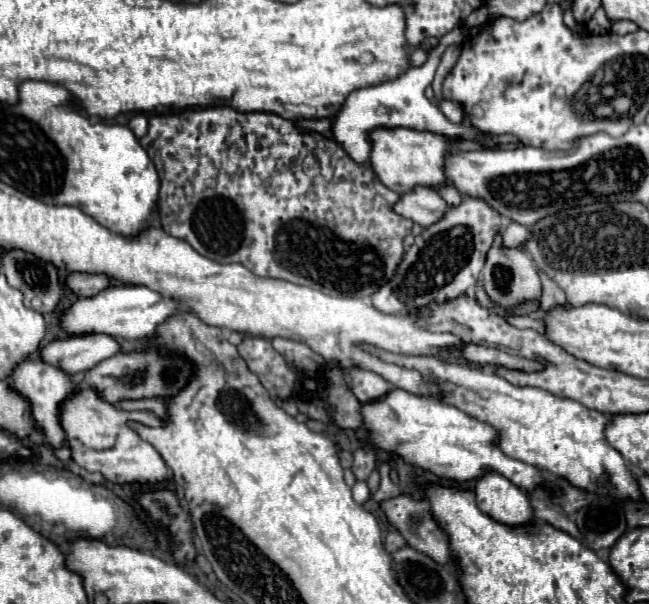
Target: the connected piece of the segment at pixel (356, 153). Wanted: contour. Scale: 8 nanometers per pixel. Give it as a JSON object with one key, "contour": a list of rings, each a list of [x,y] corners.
{"contour":[[[464,24],[456,26],[452,32],[448,32],[444,38],[440,38],[440,44],[436,48],[430,50],[428,62],[420,68],[410,68],[406,70],[402,76],[398,76],[396,80],[384,82],[384,84],[374,84],[368,88],[360,88],[352,94],[348,94],[348,100],[344,100],[344,108],[340,108],[340,112],[336,112],[336,116],[332,118],[332,134],[334,140],[358,162],[358,164],[366,164],[370,158],[370,140],[368,140],[368,132],[380,128],[380,126],[406,126],[406,128],[416,128],[416,130],[426,130],[426,132],[444,132],[444,136],[464,136],[464,140],[470,142],[478,142],[488,150],[498,150],[498,144],[488,138],[486,134],[482,134],[478,128],[460,122],[454,124],[450,120],[446,120],[446,116],[438,110],[438,106],[430,104],[430,100],[424,96],[426,86],[432,82],[432,76],[436,72],[436,66],[440,62],[442,52],[446,50],[446,46],[450,44],[462,44],[468,38],[468,28]]]}

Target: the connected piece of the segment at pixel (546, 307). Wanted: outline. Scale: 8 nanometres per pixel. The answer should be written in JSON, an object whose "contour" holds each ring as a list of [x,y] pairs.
{"contour":[[[540,274],[540,280],[542,280],[542,300],[540,300],[540,308],[544,310],[544,312],[550,312],[550,310],[554,310],[554,308],[564,308],[564,306],[568,306],[568,302],[566,302],[566,294],[564,294],[564,290],[552,280],[552,278],[548,278],[546,274]]]}

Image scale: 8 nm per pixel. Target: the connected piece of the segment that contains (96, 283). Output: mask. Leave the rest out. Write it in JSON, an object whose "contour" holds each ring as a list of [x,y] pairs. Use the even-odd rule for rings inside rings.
{"contour":[[[70,274],[66,286],[78,296],[96,296],[110,286],[110,276],[106,274]]]}

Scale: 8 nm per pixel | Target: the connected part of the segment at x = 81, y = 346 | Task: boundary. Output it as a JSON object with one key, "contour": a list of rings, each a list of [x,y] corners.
{"contour":[[[84,334],[50,342],[46,348],[42,348],[42,360],[64,368],[68,374],[78,374],[88,372],[116,352],[120,352],[120,344],[114,336]]]}

